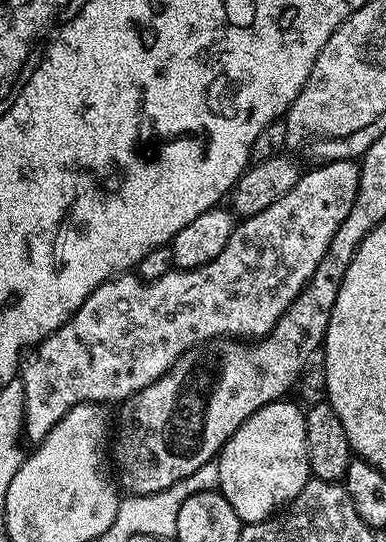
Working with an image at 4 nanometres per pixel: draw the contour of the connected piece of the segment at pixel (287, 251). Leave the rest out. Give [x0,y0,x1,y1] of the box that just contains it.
[18,159,359,445]

